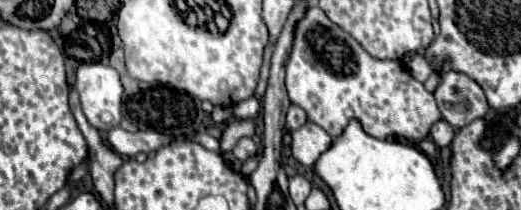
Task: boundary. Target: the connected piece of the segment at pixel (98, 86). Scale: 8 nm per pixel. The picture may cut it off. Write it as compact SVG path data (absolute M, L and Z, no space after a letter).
M81 64L77 68L75 88L91 126L99 132L119 126L123 84L115 68L103 64Z

